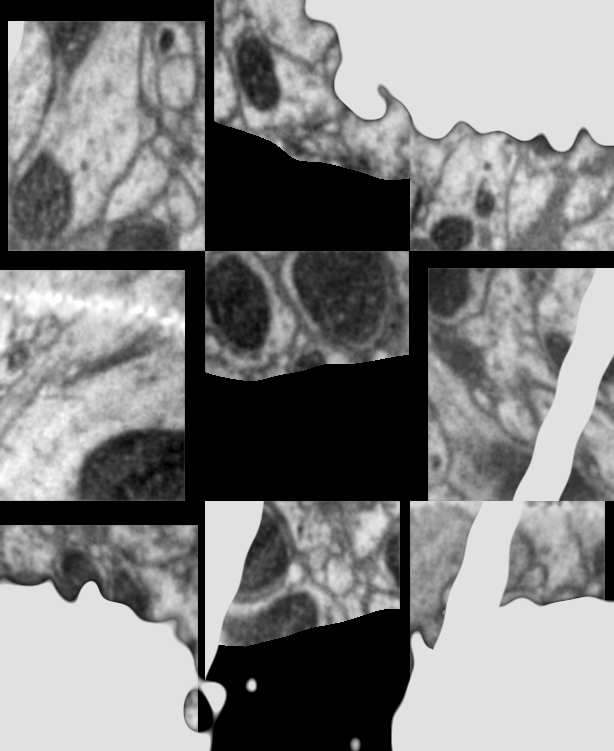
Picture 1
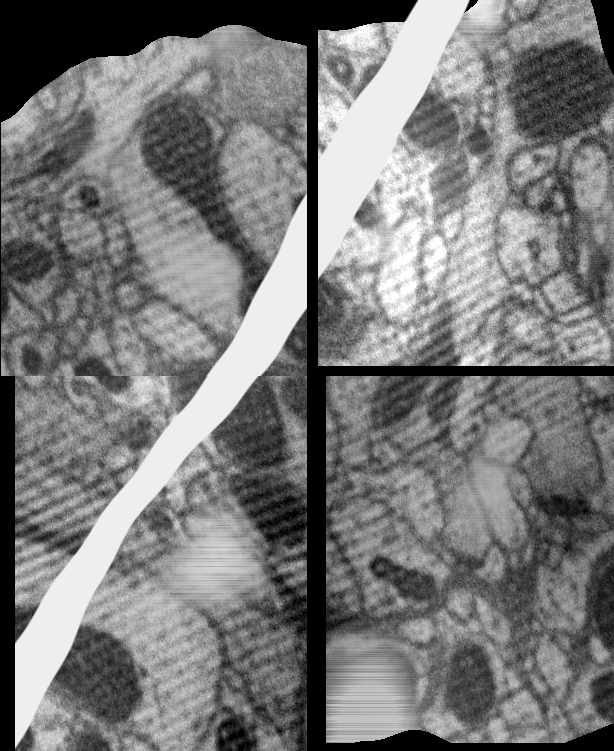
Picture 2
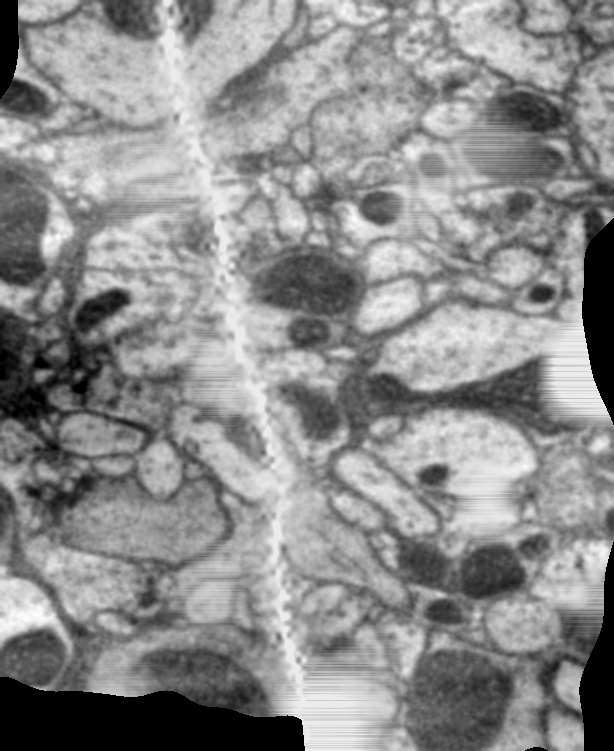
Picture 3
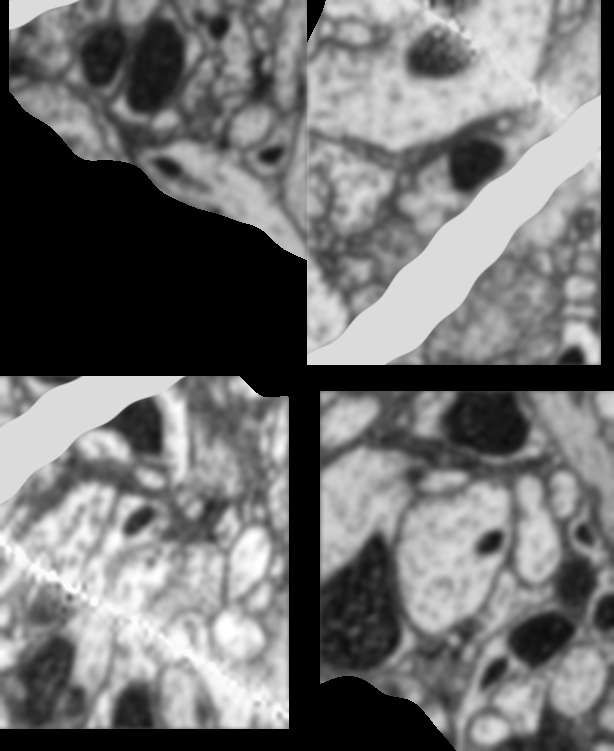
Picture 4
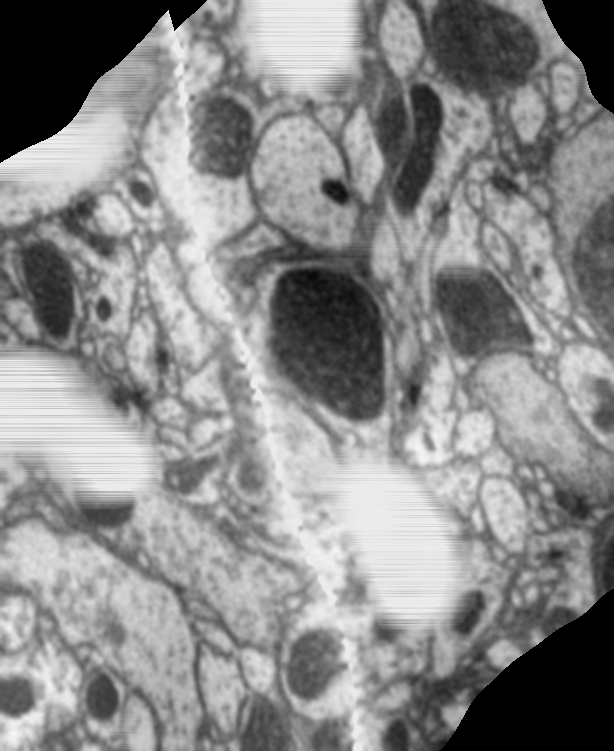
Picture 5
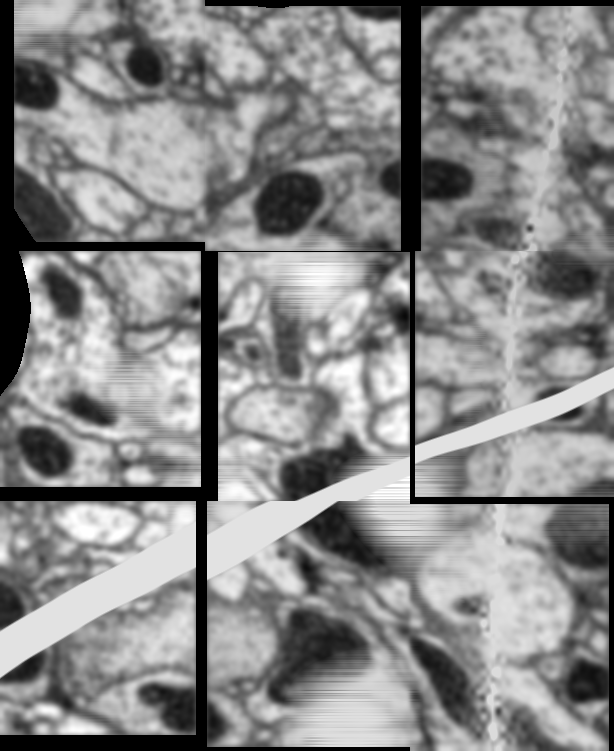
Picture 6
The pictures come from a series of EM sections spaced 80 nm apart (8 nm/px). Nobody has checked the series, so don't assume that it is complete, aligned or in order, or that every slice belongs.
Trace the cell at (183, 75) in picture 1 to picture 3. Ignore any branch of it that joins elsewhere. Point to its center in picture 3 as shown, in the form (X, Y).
(512, 267)

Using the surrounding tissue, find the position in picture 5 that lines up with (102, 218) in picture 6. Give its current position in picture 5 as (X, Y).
(232, 675)

